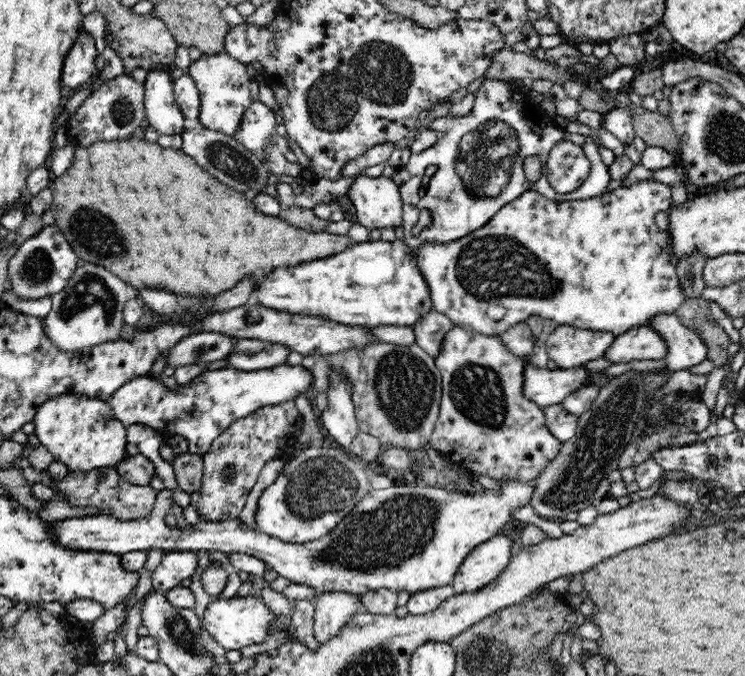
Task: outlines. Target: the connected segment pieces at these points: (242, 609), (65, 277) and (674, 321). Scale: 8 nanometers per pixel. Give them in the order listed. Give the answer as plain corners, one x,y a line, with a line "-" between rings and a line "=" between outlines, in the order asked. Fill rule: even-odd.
248,595
236,596
229,599
217,597
213,599
204,611
203,626
212,635
212,638
226,651
236,650
253,644
261,644
275,627
274,613
266,606
260,597
=
55,224
46,225
28,238
9,259
6,288
24,300
50,297
58,294
68,284
78,266
79,256
=
656,314
648,324
660,333
668,345
666,366
671,372
698,366
706,360
708,347
700,335
684,326
678,317
672,314

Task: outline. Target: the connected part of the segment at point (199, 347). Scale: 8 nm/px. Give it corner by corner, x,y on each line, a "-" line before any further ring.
217,332
192,334
172,346
166,359
166,365
174,369
192,364
204,366
205,363
227,356
238,339
240,338
230,338

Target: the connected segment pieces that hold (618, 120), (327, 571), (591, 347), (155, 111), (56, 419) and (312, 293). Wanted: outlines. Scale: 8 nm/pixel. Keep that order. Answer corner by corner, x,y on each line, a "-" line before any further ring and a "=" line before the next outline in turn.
625,89
613,93
616,99
616,108
608,110
603,115
603,125
608,132
612,132
624,146
630,146
634,140
635,130
629,115
629,106
632,104
=
499,481
501,482
499,491
482,488
481,491
472,489
465,493
446,491
444,487
432,487
430,484
425,486
421,482
417,484
395,482
388,489
372,488
364,496
364,499
360,500
360,503
356,504
356,507
327,535
304,544
287,543
263,533
258,528
250,529
240,521
240,518
222,522
199,521
182,529
172,528
165,522
165,518
174,504
173,492
169,488
157,492
157,502
154,504
151,514
140,518
140,520
121,522
106,515
70,518
50,523
50,533
58,539
58,544
62,547
81,551
106,551
119,555
134,552
134,550
163,550
166,553
184,552
184,550
190,552
201,550
220,550
224,553
241,552
263,560
278,575
288,578
292,583
305,584
315,588
320,594
340,591
363,595
368,591
375,591
380,588
388,588
397,593
406,590
410,594
416,594
422,590
451,584
468,553
472,552
475,546
499,534
508,519
513,517
513,511
516,508
530,504
532,493
535,491
534,481
=
558,325
546,336
545,345
558,368
570,369
604,357
615,338
612,332
=
169,67
152,68
144,81
146,120
160,134
180,136
186,130
184,113
175,101
=
63,395
45,401
36,412
35,435
58,462
64,463
69,472
88,472
104,466
115,467
126,452
126,424
115,418
108,402
84,395
=
404,239
354,243
342,252
298,264
296,268
278,268
272,276
264,278
256,292
258,302
274,310
286,310
292,314
322,317
348,326
376,328
376,326
414,326
424,314
432,312
430,287

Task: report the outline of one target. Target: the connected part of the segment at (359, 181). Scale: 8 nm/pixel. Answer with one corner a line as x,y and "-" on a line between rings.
364,175
356,176
355,181
350,186
346,195
350,195
350,199
354,203
354,210
357,223
365,226
369,231
374,228
402,228
403,206
398,185
392,178
387,177
368,177

